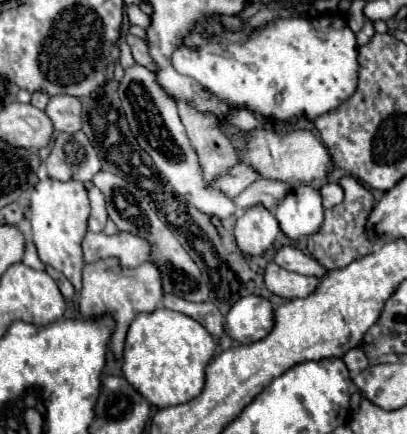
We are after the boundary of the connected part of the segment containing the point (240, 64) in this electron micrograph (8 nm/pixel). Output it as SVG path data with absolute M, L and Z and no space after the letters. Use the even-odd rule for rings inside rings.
M320 16L320 18L278 18L276 22L272 22L272 24L264 26L264 28L260 28L260 30L256 30L244 44L234 44L234 48L212 44L210 48L190 50L186 46L180 46L176 50L176 54L172 54L172 64L176 66L176 70L180 74L198 80L204 88L208 88L212 94L224 98L228 104L234 104L238 108L248 108L250 112L260 112L260 114L264 114L270 120L286 120L288 122L288 120L298 118L298 116L304 116L308 120L314 120L316 116L326 114L328 110L336 110L336 106L340 106L340 102L344 102L344 98L348 98L348 94L352 94L352 90L356 90L356 50L358 50L356 36L350 30L350 26L348 26L346 20L342 22L342 20L330 18L330 16Z

